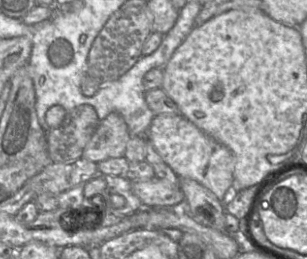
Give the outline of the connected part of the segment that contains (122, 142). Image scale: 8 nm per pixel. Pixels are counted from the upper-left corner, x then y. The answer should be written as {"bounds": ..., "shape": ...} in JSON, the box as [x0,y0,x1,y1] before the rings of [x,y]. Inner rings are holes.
{"bounds":[82,112,131,163],"shape":[[[111,112],[100,121],[95,133],[84,148],[82,157],[95,163],[123,157],[131,138],[122,115],[118,112]]]}

